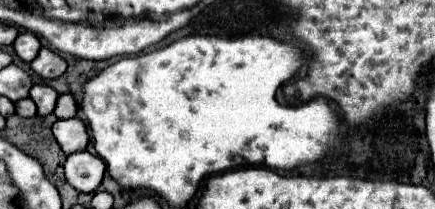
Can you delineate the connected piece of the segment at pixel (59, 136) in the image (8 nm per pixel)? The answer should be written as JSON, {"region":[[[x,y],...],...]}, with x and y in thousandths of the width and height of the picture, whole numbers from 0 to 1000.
{"region":[[[161,565],[161,574],[129,574],[120,603],[120,641],[133,670],[138,708],[152,737],[170,737],[170,727],[189,727],[198,718],[202,689],[202,641],[198,641],[198,603],[184,565]]]}

